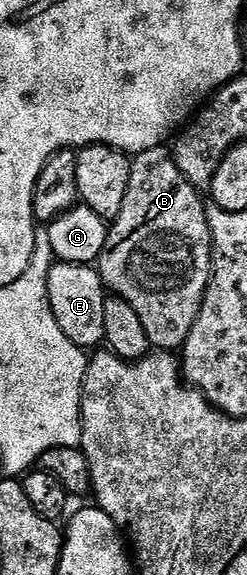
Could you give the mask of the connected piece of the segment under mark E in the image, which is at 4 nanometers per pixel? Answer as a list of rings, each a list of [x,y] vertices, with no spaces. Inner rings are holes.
[[[55,262],[48,273],[48,301],[56,317],[56,325],[64,329],[64,337],[83,349],[98,349],[104,343],[104,305],[108,298],[102,278],[93,266],[85,263]]]

